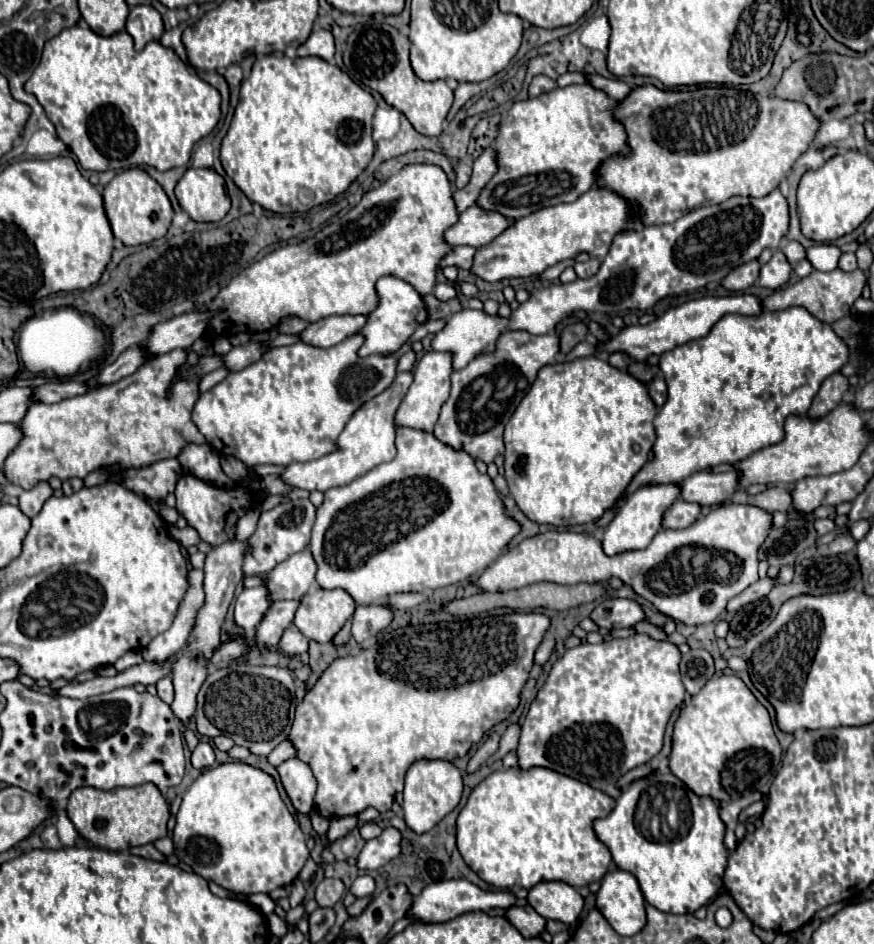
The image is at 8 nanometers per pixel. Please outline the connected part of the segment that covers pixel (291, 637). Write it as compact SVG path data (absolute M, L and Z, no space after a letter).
M289 628L289 630L285 630L277 648L287 654L303 654L309 648L309 640L297 628Z

